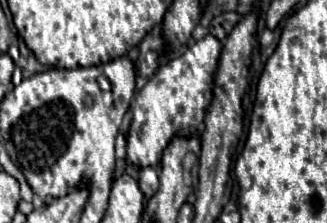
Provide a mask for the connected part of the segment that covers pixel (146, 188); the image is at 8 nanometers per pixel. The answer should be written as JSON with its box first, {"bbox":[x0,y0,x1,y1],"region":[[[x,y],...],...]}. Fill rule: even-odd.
{"bbox":[138,167,160,197],"region":[[[146,167],[146,169],[140,171],[140,179],[138,179],[138,183],[140,183],[142,193],[144,193],[146,197],[152,197],[152,195],[158,191],[158,185],[160,185],[160,181],[158,181],[158,173],[156,173],[152,167]]]}

